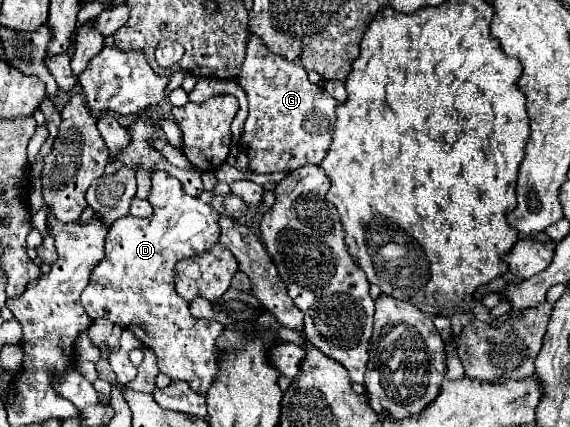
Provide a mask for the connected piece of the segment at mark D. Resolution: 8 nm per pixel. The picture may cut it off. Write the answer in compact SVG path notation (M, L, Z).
M168 172L152 176L148 200L154 208L150 218L124 216L112 224L106 236L106 256L94 268L80 300L90 318L106 318L148 346L156 354L162 374L172 380L184 380L192 390L206 394L220 372L222 350L218 350L218 338L224 334L224 326L194 318L188 302L174 290L174 278L176 264L182 258L194 258L218 244L216 210L188 196L178 178Z

